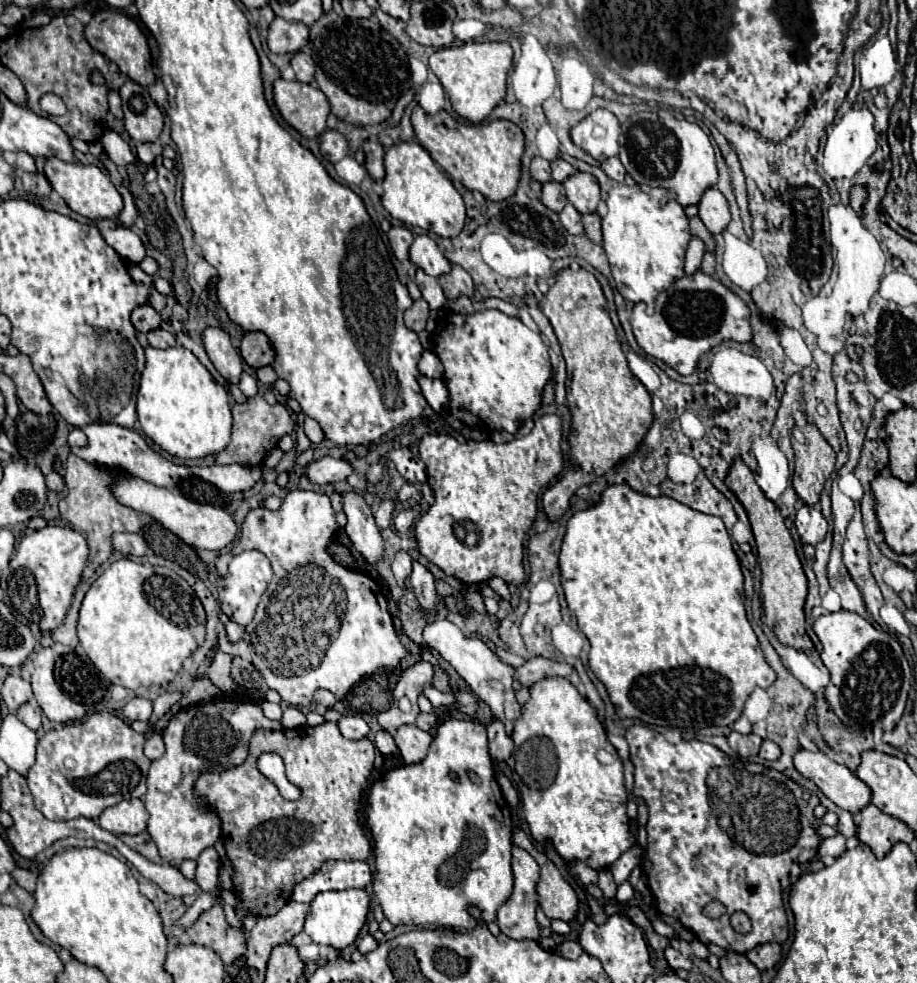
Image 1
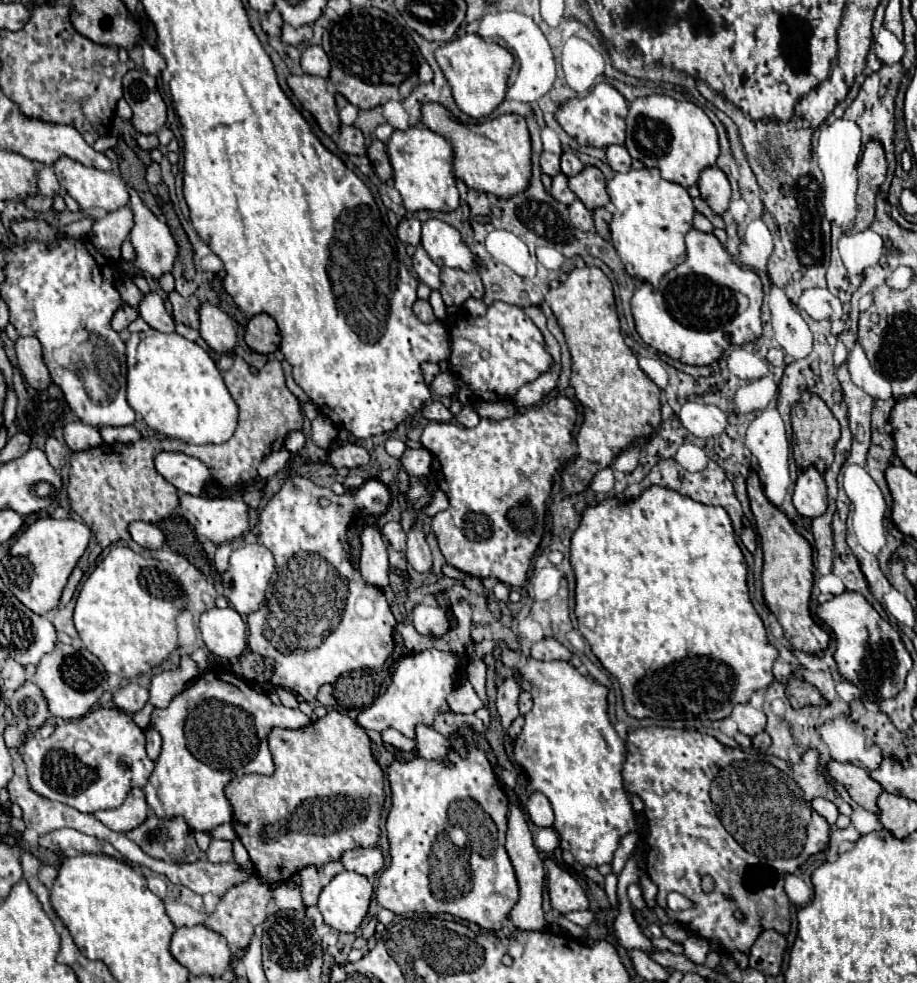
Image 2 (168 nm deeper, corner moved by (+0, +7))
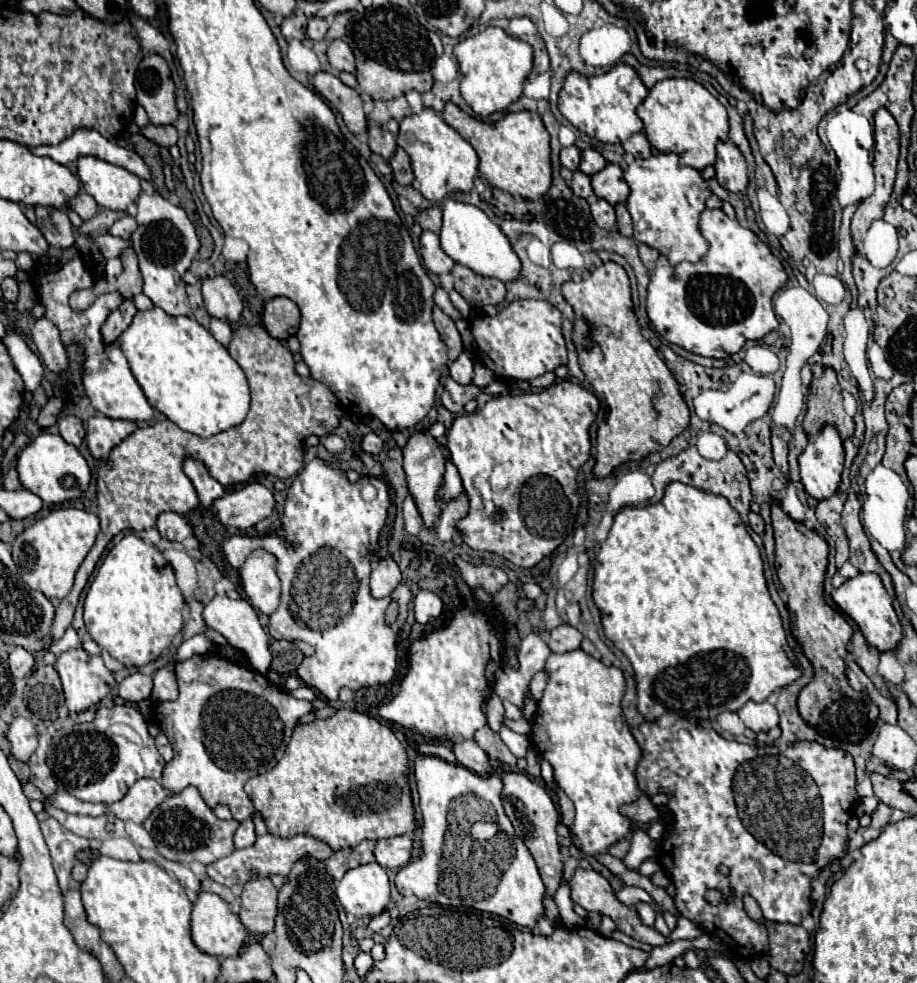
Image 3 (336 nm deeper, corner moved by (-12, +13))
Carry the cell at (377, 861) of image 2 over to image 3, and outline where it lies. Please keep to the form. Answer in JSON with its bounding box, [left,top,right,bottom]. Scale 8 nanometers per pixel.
[373,835,411,869]

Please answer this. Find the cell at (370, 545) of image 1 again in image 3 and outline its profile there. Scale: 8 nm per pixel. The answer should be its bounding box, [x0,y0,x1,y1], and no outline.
[371,557,401,597]

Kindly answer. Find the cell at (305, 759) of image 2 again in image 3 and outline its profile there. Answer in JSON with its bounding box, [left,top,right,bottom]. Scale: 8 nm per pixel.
[245,709,415,851]

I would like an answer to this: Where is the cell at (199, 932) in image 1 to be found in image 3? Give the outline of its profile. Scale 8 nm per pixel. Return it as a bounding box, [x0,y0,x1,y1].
[239,877,277,935]

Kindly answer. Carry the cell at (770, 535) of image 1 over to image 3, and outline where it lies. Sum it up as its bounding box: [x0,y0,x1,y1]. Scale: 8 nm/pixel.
[771,501,877,743]

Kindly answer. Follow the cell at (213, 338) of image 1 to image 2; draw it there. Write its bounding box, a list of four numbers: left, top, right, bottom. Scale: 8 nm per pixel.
[199,301,237,353]

